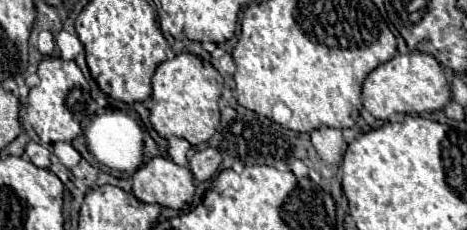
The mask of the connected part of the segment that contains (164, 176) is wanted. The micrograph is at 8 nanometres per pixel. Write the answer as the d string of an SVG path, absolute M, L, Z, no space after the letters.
M155 156L133 174L133 194L147 204L183 210L191 204L195 186L189 168L177 166L169 158Z

